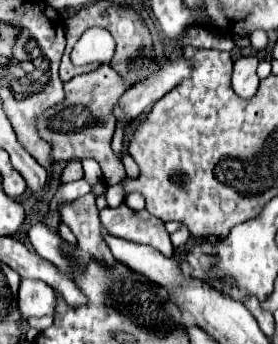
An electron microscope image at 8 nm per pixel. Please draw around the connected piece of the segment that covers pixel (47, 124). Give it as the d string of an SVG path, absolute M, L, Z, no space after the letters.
M101 65L97 71L77 75L65 83L67 99L61 105L45 111L37 121L41 137L53 145L53 159L71 161L73 157L93 157L101 165L107 185L123 181L127 175L121 157L111 149L111 137L115 131L113 109L119 103L123 91L129 87L131 83L125 83L125 79L121 79L121 75L117 75L117 71L113 71L109 65Z

